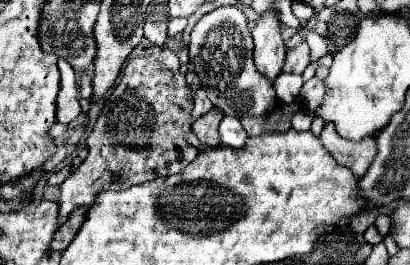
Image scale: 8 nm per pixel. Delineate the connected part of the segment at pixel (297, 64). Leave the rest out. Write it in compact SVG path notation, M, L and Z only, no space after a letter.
M298 44L296 48L288 50L288 56L286 56L286 62L282 66L282 72L292 72L292 74L302 74L304 68L310 64L310 48L308 44Z

